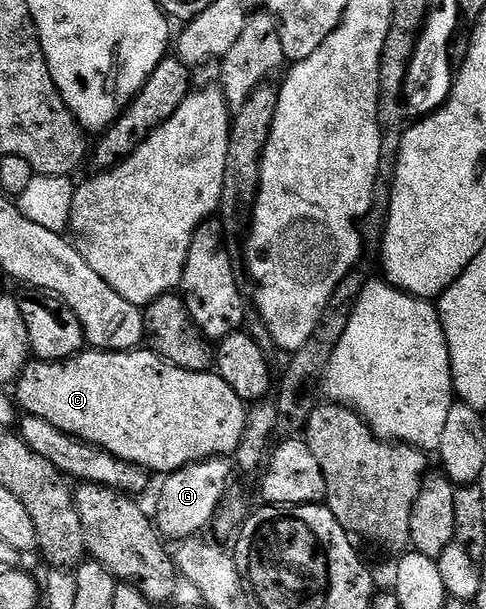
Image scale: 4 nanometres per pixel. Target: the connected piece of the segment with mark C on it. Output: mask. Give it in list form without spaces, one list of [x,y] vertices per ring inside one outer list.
[[[148,347],[112,351],[90,348],[65,361],[33,359],[17,378],[16,389],[16,404],[20,408],[22,405],[25,413],[47,419],[59,431],[98,445],[103,451],[153,475],[168,475],[195,461],[208,461],[210,457],[228,458],[236,454],[245,430],[246,402],[216,372],[180,369]]]

